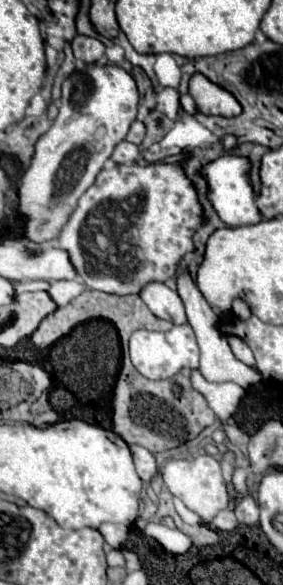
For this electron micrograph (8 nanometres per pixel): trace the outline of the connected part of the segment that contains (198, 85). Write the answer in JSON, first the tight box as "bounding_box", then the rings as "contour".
{"bounding_box":[189,73,241,117],"contour":[[[193,73],[189,79],[189,95],[195,101],[197,113],[203,115],[223,115],[223,117],[237,117],[241,115],[241,105],[237,99],[225,91],[221,85],[209,81],[201,73]]]}

